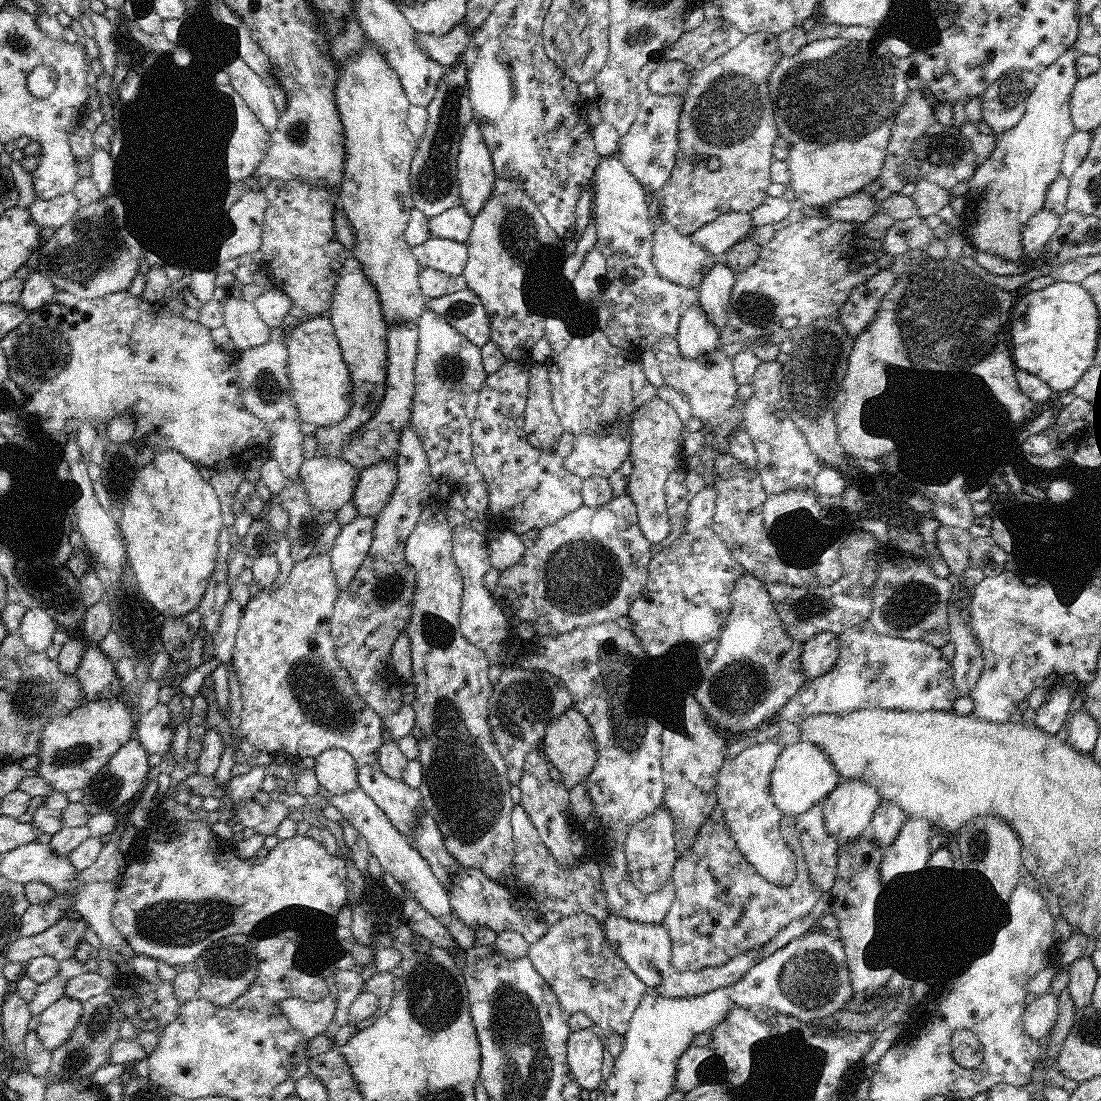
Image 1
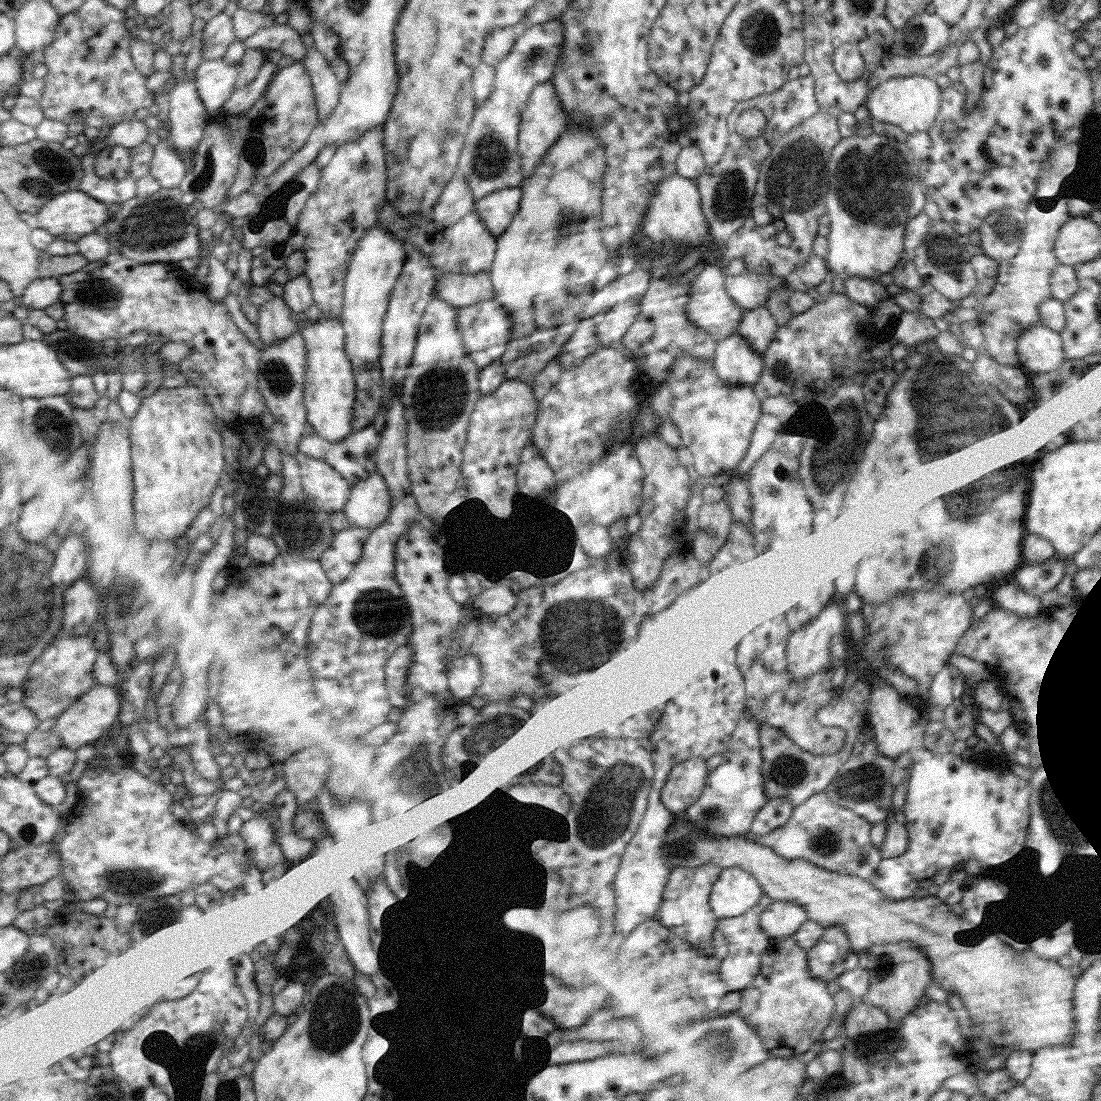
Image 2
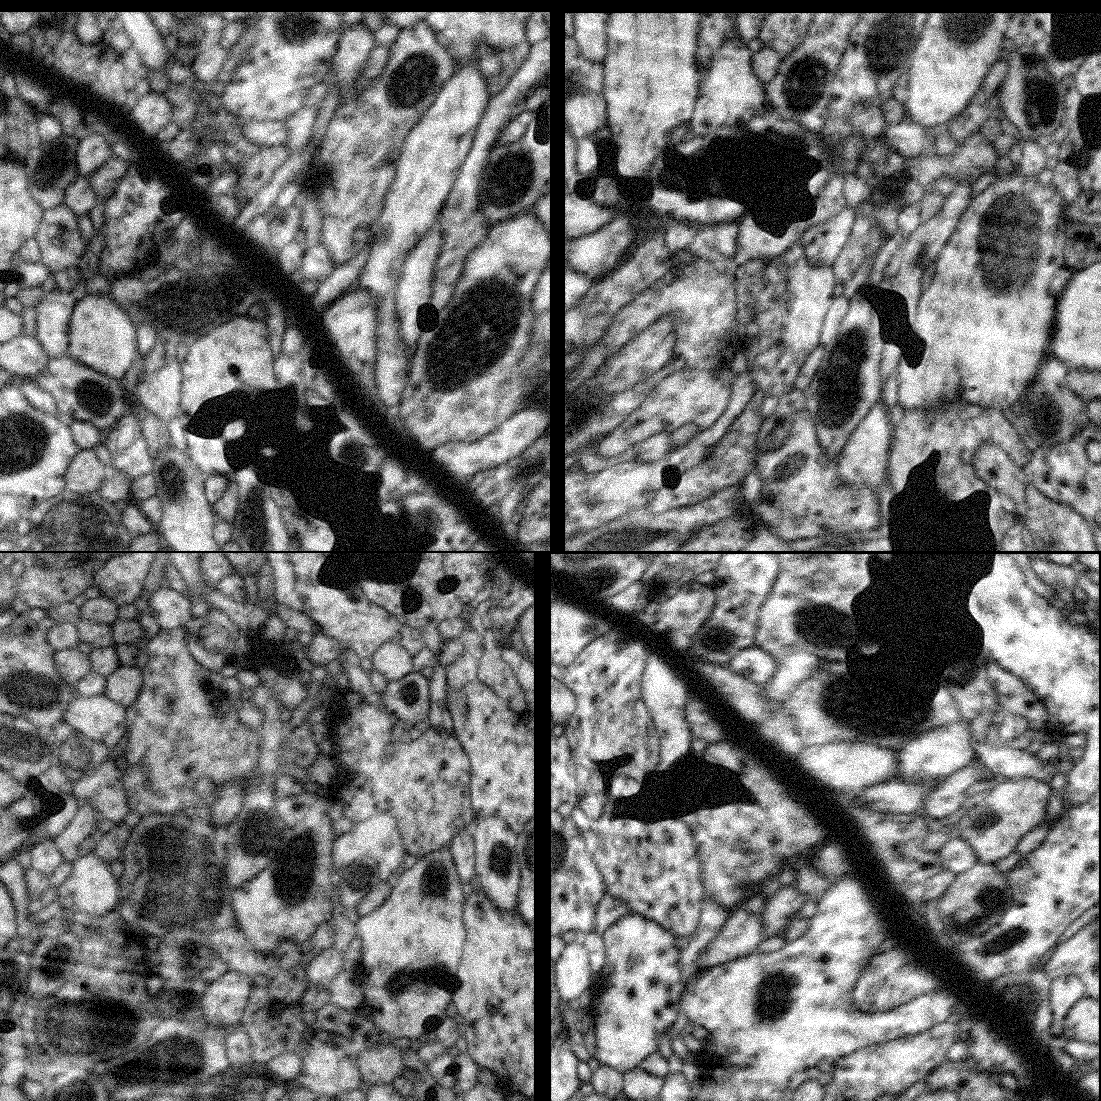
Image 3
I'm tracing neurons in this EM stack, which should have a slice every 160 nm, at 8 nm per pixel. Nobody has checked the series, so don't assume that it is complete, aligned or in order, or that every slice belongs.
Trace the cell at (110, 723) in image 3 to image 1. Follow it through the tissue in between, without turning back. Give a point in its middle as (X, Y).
(33, 863)

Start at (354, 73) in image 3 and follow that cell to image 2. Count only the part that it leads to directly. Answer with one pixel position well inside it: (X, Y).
(328, 92)

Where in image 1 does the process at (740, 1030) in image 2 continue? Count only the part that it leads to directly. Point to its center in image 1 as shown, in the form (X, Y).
(809, 980)

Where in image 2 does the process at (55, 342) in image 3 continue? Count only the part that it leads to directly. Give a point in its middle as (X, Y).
(7, 332)

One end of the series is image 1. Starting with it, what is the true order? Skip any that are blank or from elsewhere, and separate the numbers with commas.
1, 2, 3

